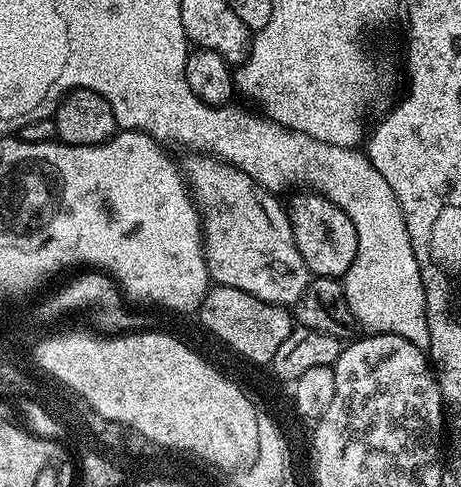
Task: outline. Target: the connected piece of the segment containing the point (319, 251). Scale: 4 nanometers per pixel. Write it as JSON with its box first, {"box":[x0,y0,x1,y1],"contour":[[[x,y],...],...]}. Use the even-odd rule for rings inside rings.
{"box":[288,192,358,279],"contour":[[[302,192],[299,195],[294,203],[289,203],[288,213],[306,266],[311,275],[341,279],[348,272],[358,251],[356,228],[339,206],[322,195],[313,192]]]}

